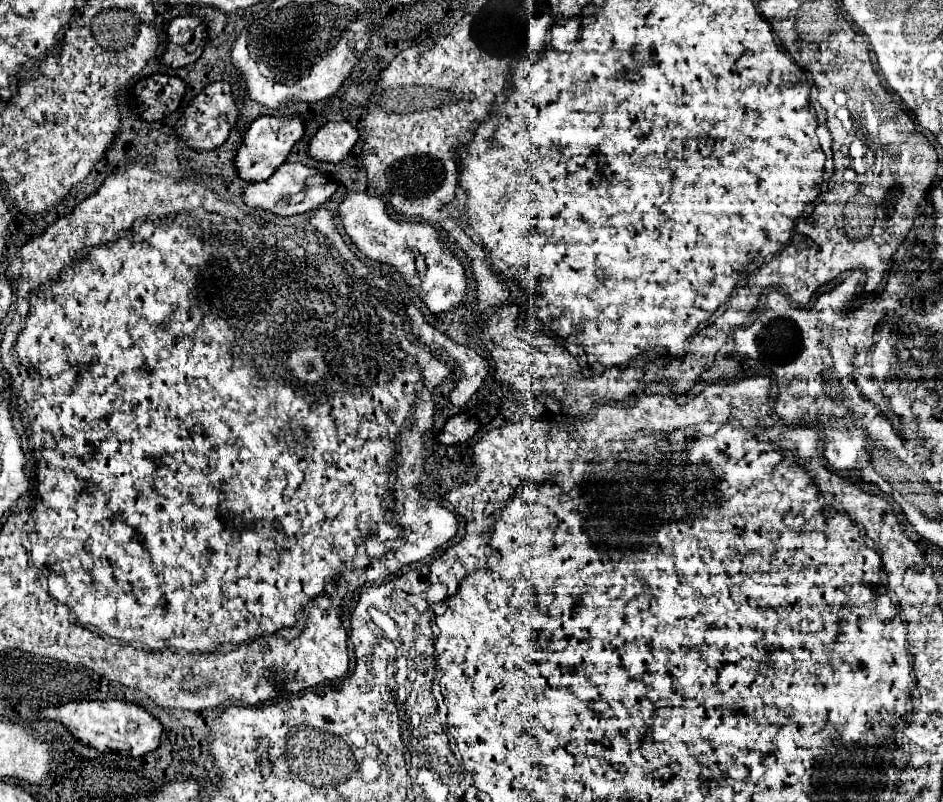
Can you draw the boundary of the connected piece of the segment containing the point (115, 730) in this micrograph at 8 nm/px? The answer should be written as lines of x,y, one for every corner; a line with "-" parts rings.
105,700
105,702
69,702
59,708
45,708
43,718
63,722
73,736
81,742
95,746
99,752
119,752
129,756
143,756
159,748
163,738
163,724
153,718
143,706
123,702
123,700

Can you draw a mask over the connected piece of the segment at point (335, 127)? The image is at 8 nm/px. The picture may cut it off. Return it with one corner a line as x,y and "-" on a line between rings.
327,122
309,142
309,156
327,162
341,162
355,142
359,140
359,132
353,124
341,122

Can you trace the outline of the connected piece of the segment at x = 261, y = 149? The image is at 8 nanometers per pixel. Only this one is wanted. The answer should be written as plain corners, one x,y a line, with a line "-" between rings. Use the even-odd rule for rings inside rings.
301,114
295,116
259,116
255,122
251,122
243,146
239,148
235,156
237,172
243,180
261,182
267,180
281,164
287,162
291,150
295,144
305,136
305,118

